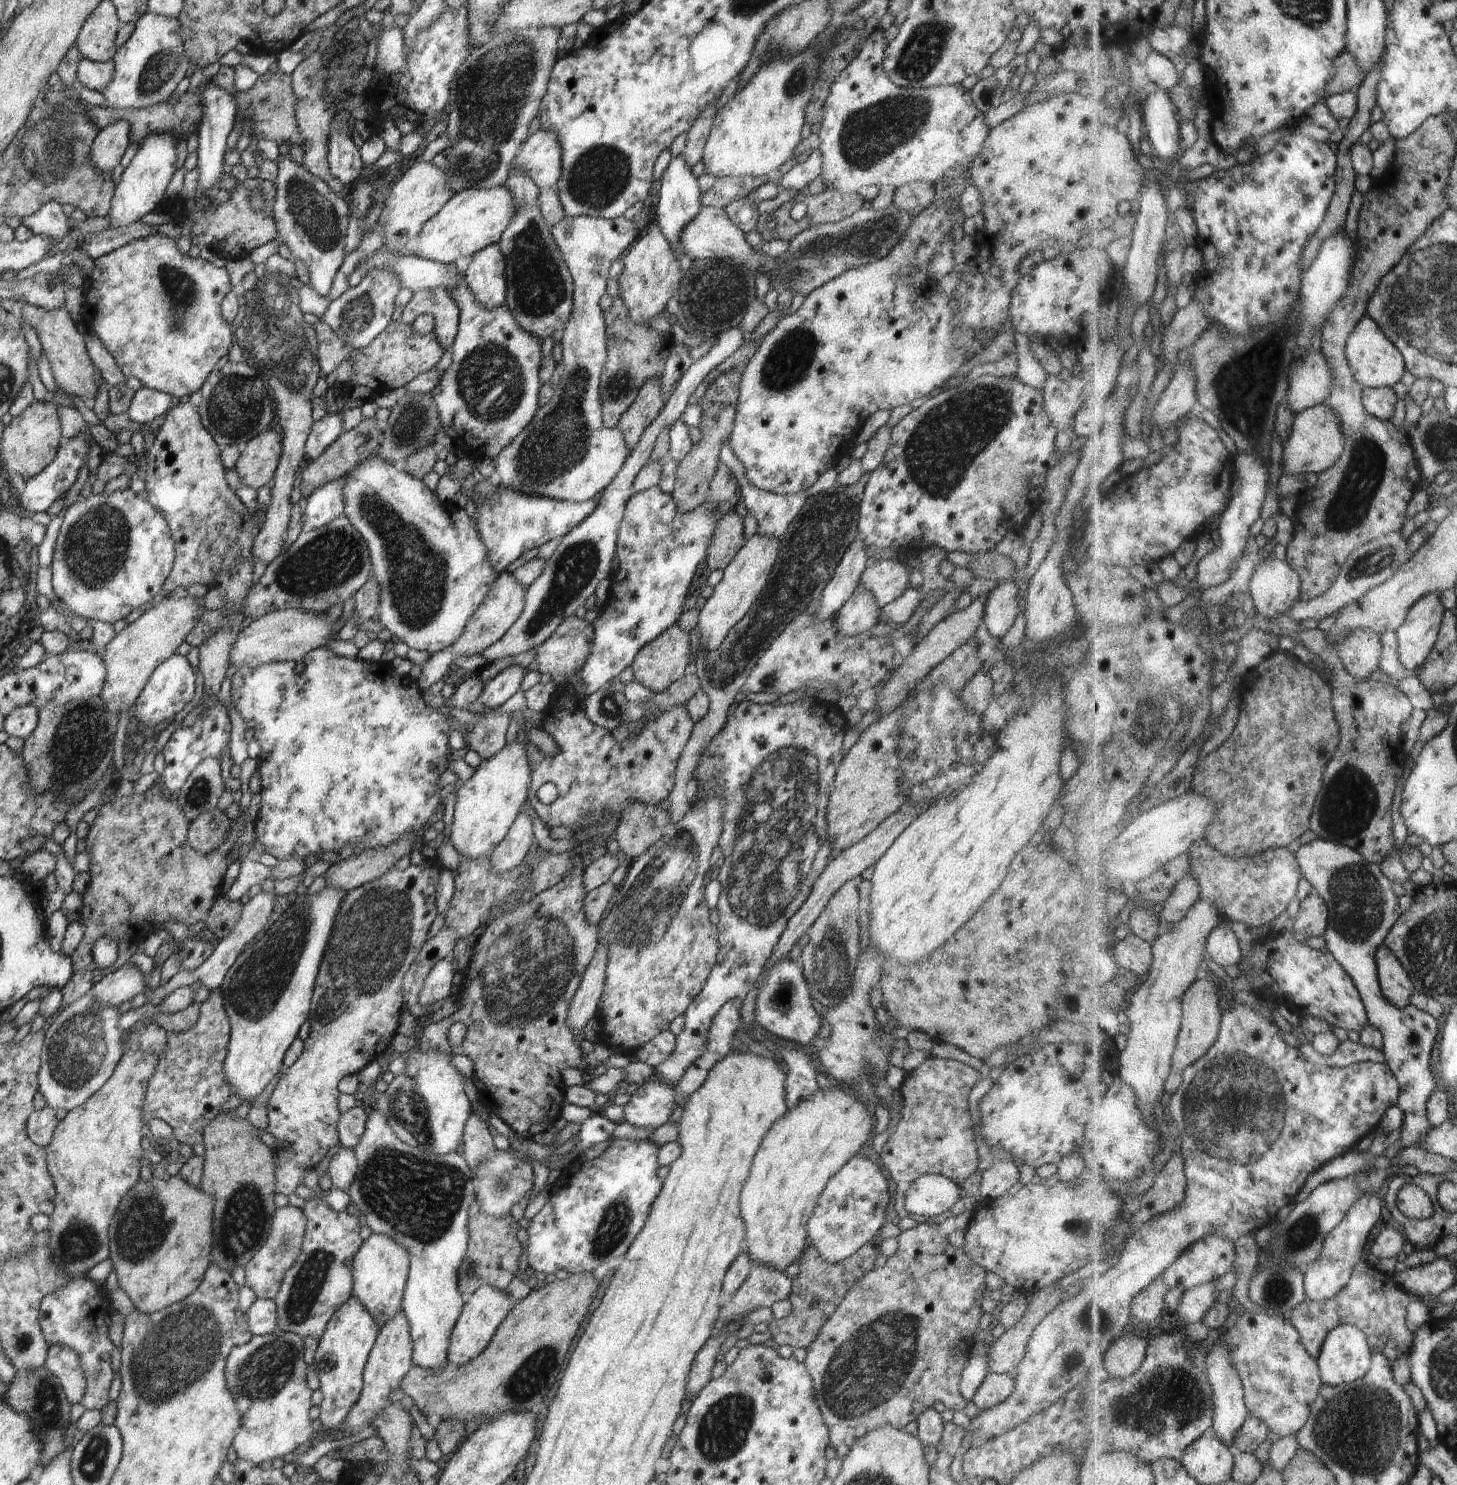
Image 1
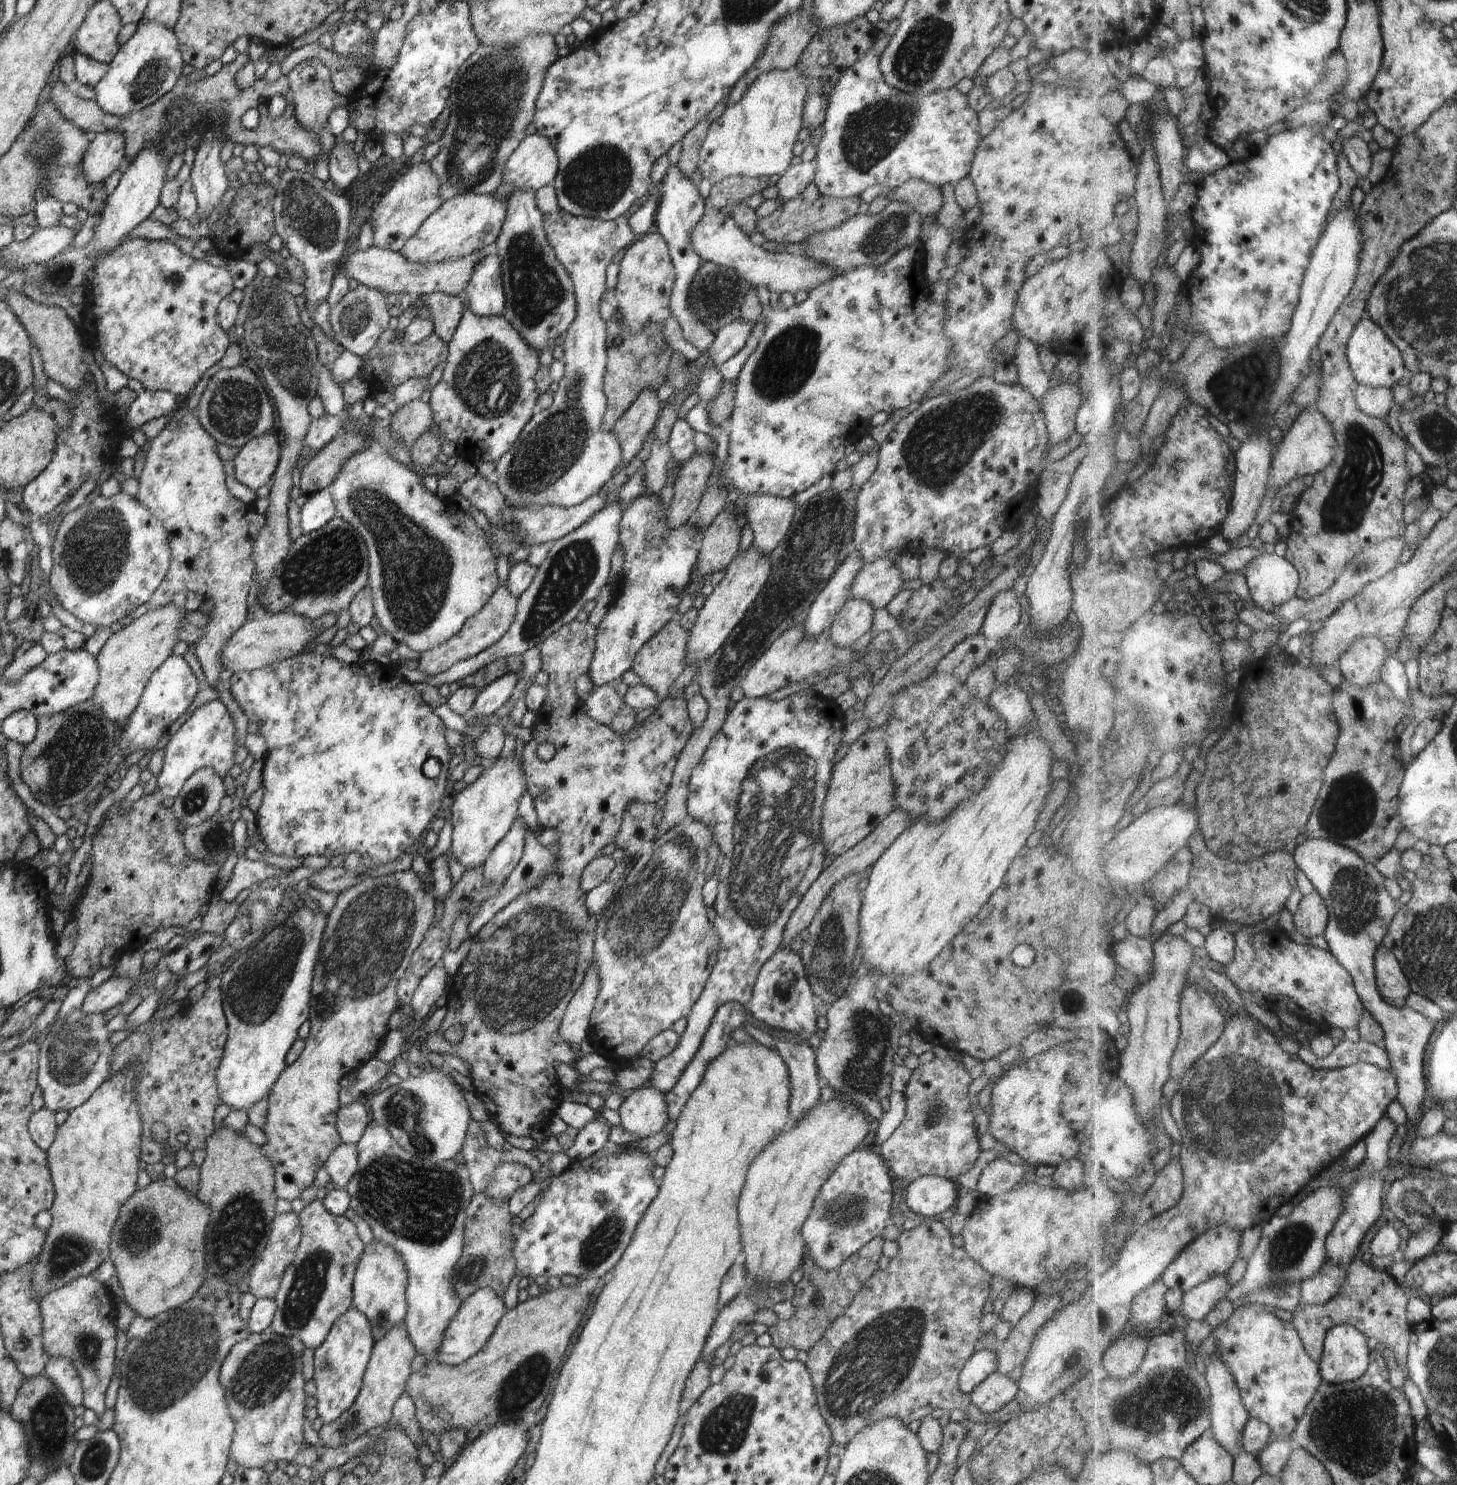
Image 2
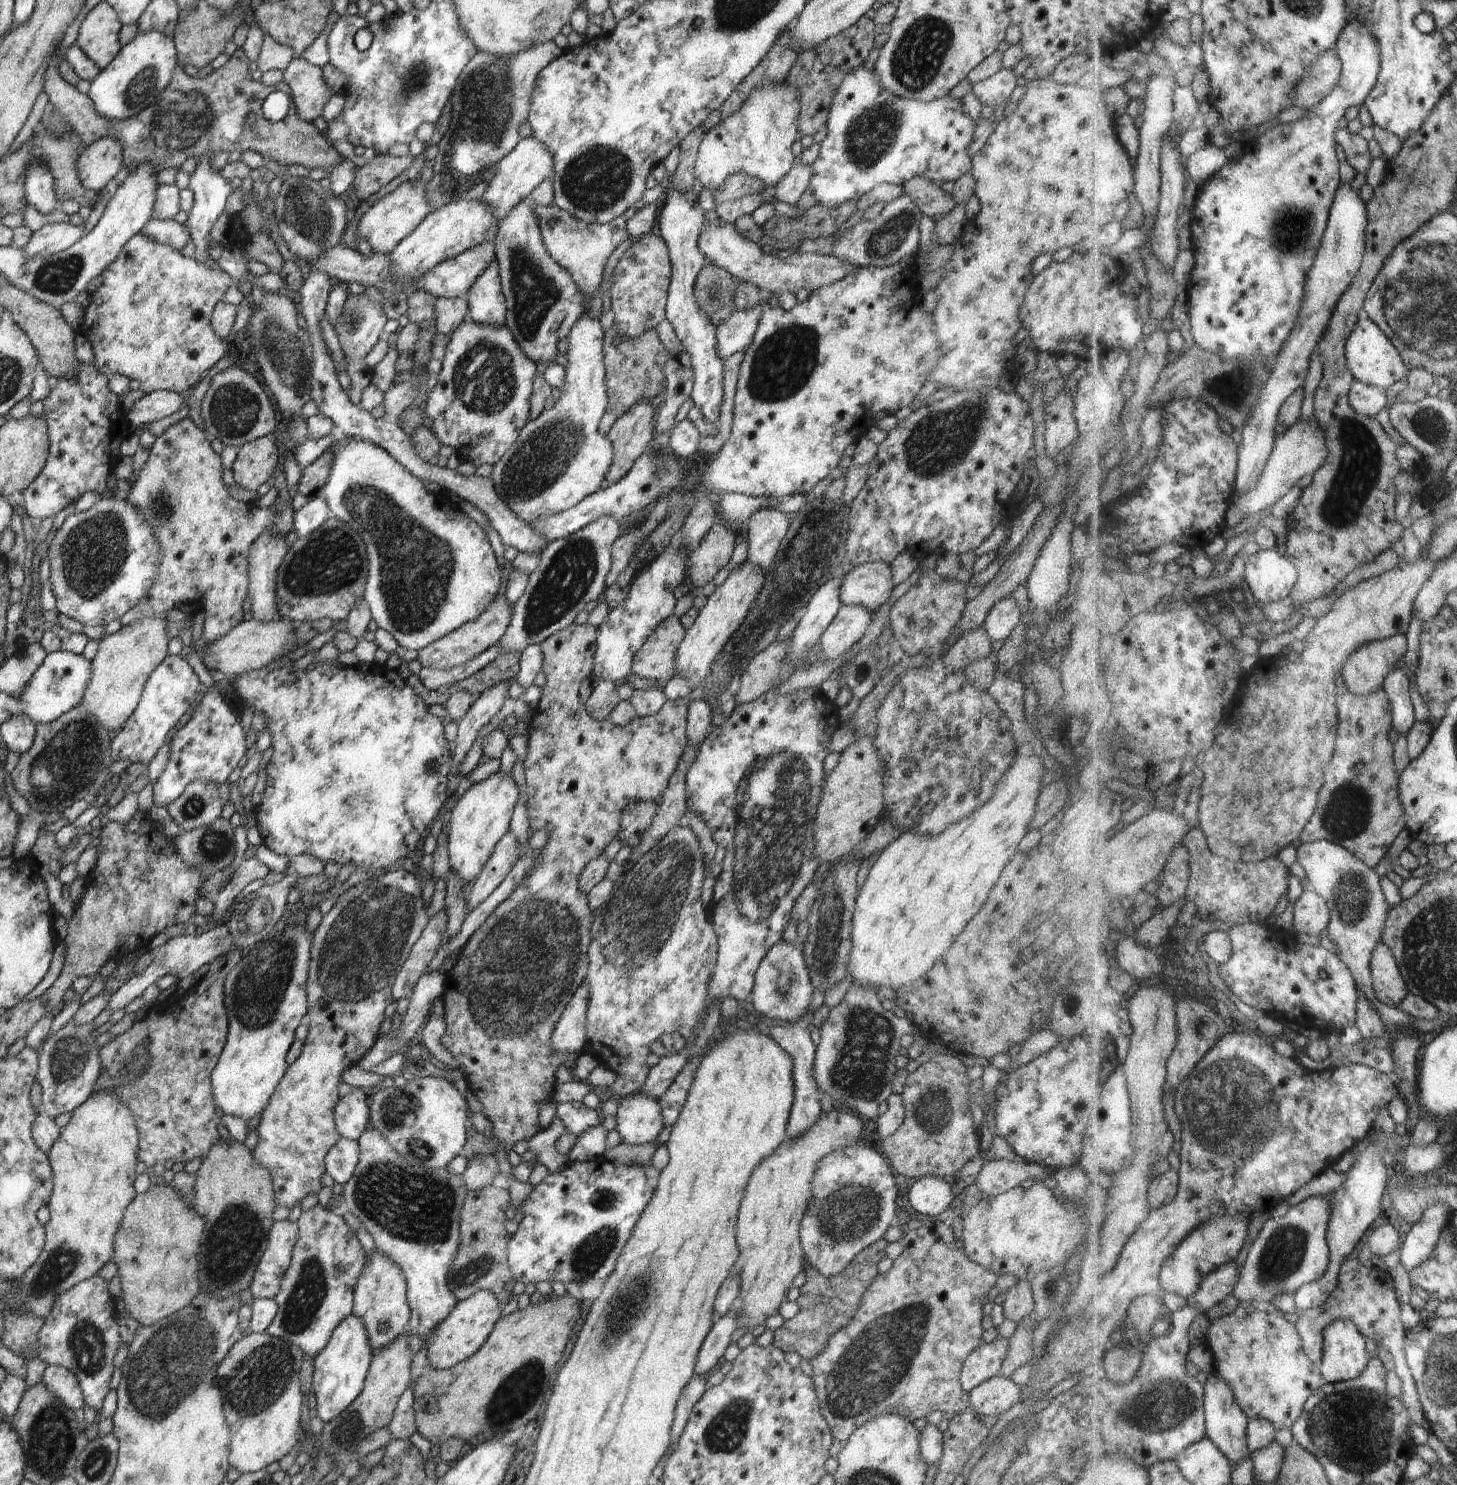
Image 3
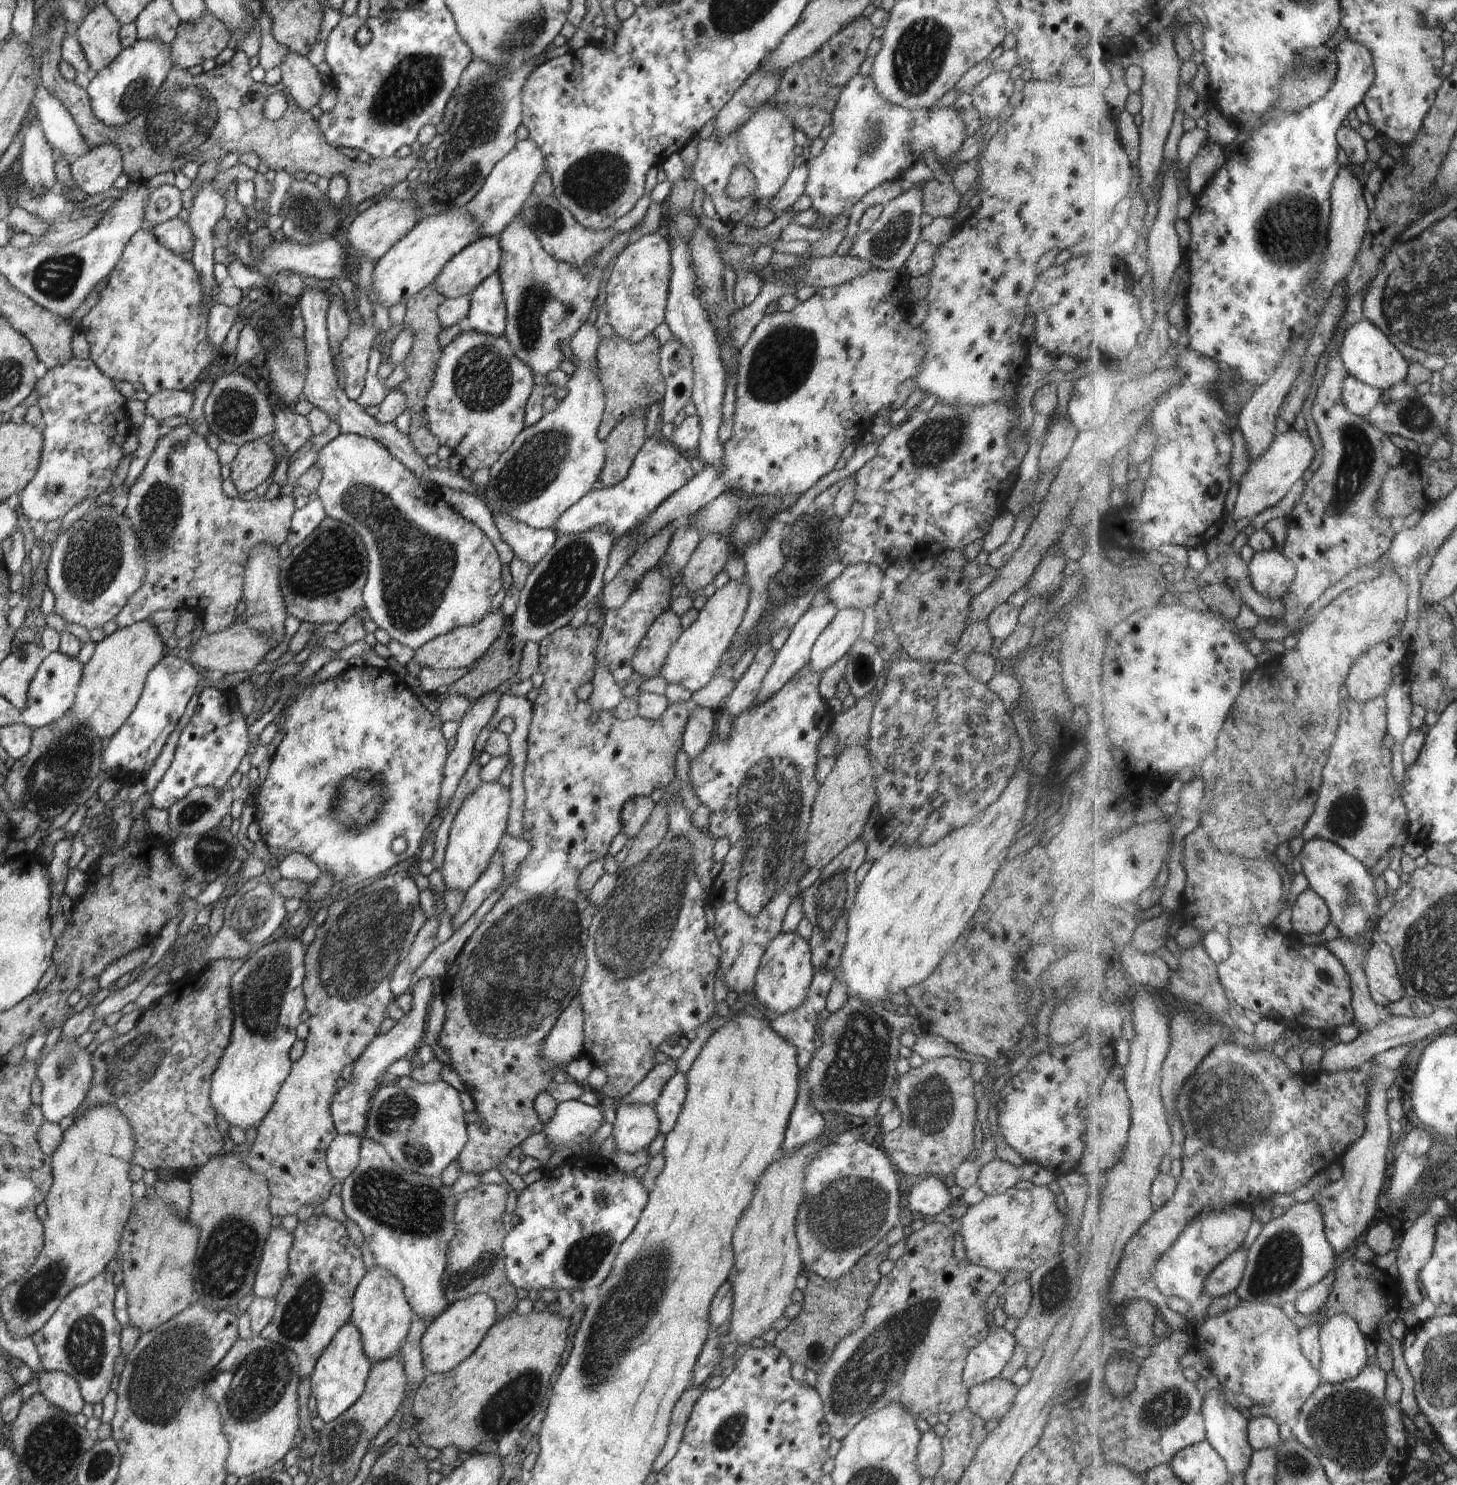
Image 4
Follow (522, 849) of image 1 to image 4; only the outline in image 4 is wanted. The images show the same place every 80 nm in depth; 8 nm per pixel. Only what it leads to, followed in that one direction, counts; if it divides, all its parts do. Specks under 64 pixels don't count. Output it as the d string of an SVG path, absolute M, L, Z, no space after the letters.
M496 849L490 859L490 864L482 876L467 890L459 912L451 921L454 931L459 929L482 906L484 900L499 887L504 878L503 854L500 849Z

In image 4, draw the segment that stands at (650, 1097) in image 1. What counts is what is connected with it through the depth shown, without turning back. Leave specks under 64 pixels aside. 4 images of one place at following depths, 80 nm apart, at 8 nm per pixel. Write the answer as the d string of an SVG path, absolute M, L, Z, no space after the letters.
M624 1103L616 1107L613 1134L616 1149L634 1154L648 1146L659 1133L660 1121L648 1103Z

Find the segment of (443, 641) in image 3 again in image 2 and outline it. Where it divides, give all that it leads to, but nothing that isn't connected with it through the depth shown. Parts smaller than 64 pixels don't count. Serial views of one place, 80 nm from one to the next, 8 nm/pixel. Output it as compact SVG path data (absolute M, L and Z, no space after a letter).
M499 584L498 588L494 590L494 594L484 604L484 608L476 616L468 618L468 621L464 622L462 628L458 630L458 634L448 638L444 644L438 644L435 648L421 653L418 670L428 676L438 676L438 674L449 670L454 664L473 658L487 650L504 636L506 630L510 629L514 622L514 616L516 616L517 605L518 598L508 590L507 586Z

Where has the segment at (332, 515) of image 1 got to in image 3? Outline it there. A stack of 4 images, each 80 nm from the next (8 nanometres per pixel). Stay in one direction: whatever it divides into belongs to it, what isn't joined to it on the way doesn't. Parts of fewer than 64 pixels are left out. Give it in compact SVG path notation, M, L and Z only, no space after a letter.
M314 494L310 500L293 514L293 526L298 537L308 536L330 518L330 507L324 497Z

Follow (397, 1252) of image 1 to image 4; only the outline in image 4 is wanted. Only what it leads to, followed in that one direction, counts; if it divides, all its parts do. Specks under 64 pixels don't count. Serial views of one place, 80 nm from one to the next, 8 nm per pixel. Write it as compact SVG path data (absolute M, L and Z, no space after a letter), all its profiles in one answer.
M374 1263L360 1279L353 1294L351 1320L360 1331L364 1352L371 1364L393 1357L407 1337L416 1314L406 1300L401 1282L383 1266Z

